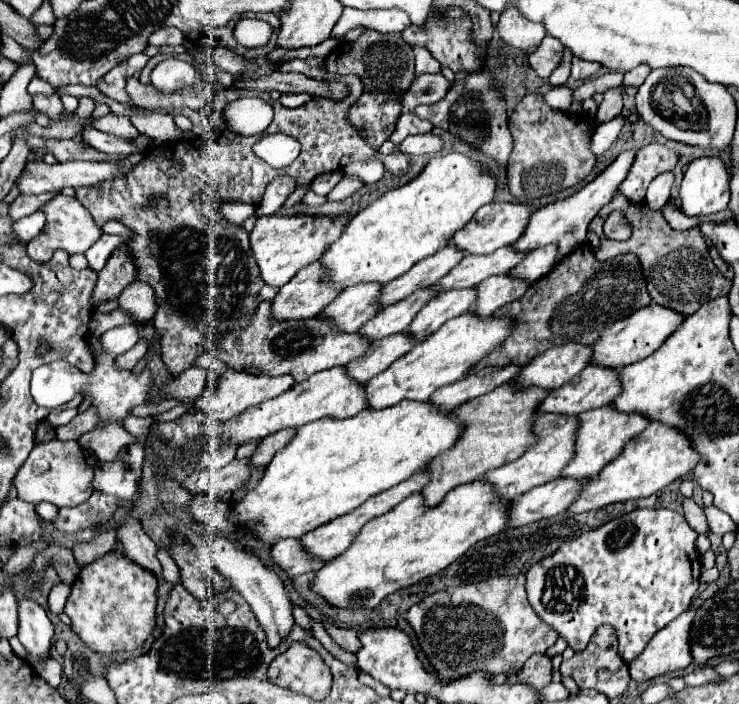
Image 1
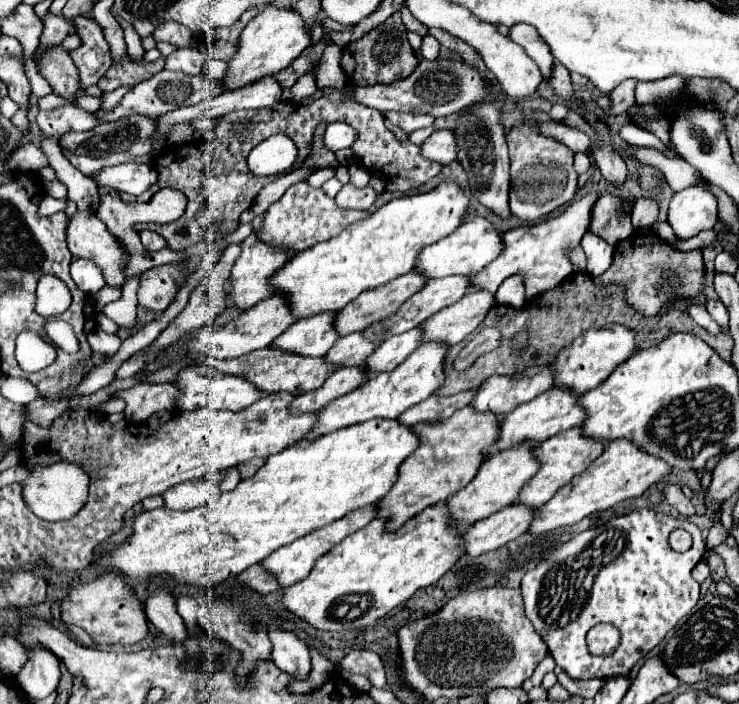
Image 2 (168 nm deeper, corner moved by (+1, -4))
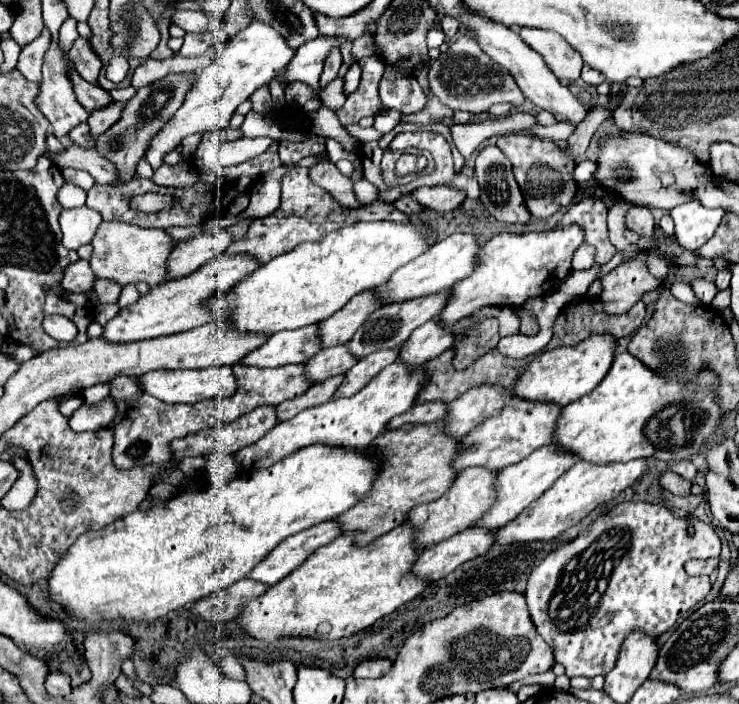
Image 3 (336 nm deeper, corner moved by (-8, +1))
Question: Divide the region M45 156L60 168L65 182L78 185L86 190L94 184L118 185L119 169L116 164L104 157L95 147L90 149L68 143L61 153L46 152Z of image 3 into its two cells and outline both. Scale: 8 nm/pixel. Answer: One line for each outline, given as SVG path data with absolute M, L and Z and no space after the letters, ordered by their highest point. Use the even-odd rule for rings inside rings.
M68 143L61 153L46 152L45 156L55 162L60 170L65 167L81 169L90 173L96 184L101 185L118 185L119 169L116 164L104 157L95 147L90 149L79 147L79 145Z
M65 167L61 170L61 173L65 179L65 182L78 185L78 187L86 190L86 192L92 189L92 186L96 184L94 177L92 177L90 173L87 173L87 171L81 169Z

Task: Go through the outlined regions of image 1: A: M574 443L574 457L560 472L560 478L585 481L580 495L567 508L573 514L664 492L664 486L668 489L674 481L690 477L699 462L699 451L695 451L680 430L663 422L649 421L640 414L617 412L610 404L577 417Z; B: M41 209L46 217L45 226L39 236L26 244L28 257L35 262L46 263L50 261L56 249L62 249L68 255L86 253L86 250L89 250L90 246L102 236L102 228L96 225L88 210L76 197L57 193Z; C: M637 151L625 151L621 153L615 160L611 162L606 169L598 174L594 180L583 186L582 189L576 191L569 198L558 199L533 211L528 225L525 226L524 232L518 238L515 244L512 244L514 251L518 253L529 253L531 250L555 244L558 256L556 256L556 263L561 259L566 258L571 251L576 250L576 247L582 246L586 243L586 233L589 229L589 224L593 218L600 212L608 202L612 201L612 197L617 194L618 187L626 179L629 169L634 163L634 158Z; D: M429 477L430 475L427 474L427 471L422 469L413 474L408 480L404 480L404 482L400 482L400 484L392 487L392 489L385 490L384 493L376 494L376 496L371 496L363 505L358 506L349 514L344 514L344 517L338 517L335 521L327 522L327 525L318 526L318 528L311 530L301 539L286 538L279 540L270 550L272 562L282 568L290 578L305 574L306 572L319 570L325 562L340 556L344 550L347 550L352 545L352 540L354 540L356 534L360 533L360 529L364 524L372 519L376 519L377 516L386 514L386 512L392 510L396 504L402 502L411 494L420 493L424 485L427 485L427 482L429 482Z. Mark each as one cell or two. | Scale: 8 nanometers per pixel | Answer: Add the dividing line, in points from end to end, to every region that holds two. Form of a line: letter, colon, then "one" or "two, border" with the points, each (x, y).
A: two, border (650, 421), (616, 457), (594, 475), (584, 480)
B: one
C: one
D: two, border (299, 539), (299, 543), (312, 556), (324, 562)

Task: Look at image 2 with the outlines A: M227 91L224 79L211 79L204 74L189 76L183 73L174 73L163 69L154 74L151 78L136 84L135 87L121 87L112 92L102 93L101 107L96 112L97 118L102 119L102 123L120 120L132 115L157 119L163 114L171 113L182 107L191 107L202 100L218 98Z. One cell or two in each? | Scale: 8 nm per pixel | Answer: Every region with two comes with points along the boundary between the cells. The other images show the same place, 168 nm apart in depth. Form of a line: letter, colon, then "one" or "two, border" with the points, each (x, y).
A: two, border (132, 87), (109, 110), (99, 109)

